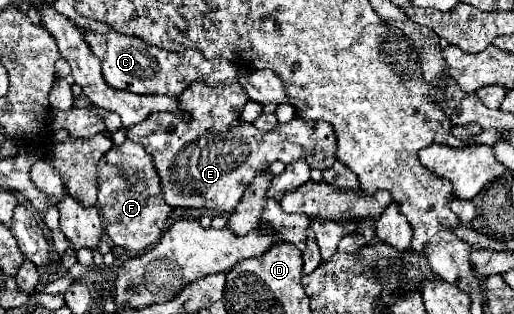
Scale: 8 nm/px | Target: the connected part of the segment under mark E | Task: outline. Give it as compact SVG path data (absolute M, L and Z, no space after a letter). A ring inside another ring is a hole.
M195 81L177 97L177 103L183 113L189 115L187 121L179 113L153 113L147 121L127 129L127 139L141 143L153 157L161 179L163 199L171 207L231 213L247 185L275 161L289 165L295 159L305 157L311 169L321 171L335 163L337 143L329 123L305 123L295 117L291 123L277 125L273 131L263 133L241 119L247 95L241 91L239 83L219 83L209 87L203 81ZM195 115L199 121L195 121Z

